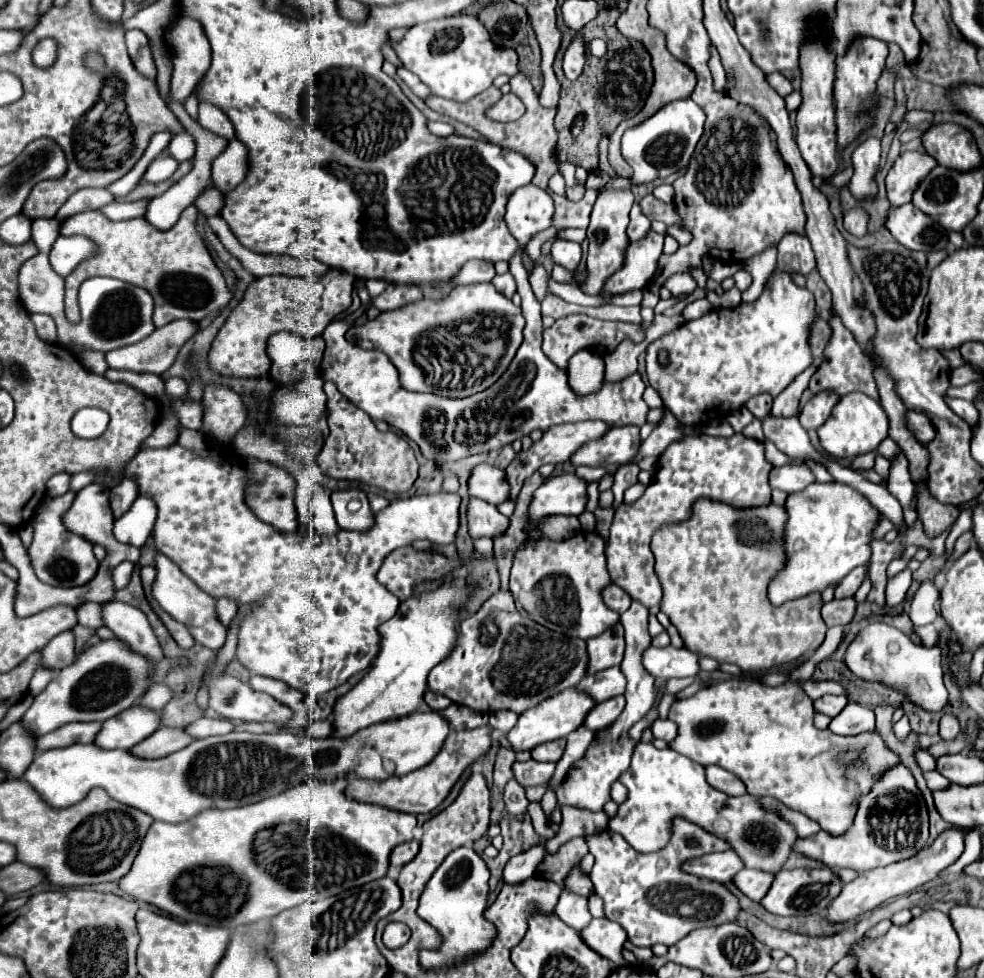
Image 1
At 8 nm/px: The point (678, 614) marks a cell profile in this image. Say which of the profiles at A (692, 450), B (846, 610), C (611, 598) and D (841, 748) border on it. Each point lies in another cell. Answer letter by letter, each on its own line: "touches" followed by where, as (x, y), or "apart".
A: touches (684, 520)
B: touches (823, 618)
C: apart
D: touches (820, 645)

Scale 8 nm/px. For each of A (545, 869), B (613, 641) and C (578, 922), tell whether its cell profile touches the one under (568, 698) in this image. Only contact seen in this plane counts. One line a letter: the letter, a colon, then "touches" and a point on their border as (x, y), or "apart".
A: apart
B: apart
C: apart

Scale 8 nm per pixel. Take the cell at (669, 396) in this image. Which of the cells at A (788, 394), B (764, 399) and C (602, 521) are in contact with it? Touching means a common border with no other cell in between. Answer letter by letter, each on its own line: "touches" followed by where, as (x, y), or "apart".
A: touches (791, 381)
B: touches (758, 394)
C: apart

